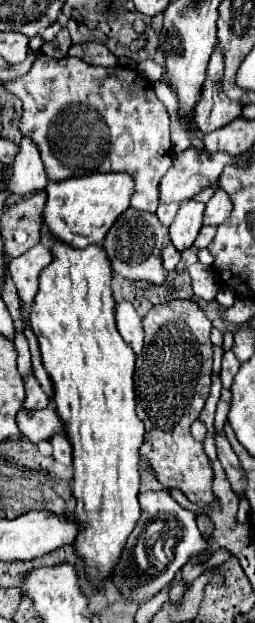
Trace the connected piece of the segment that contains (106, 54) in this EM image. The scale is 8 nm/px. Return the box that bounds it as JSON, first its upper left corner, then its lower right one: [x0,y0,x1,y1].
[67,42,117,66]

